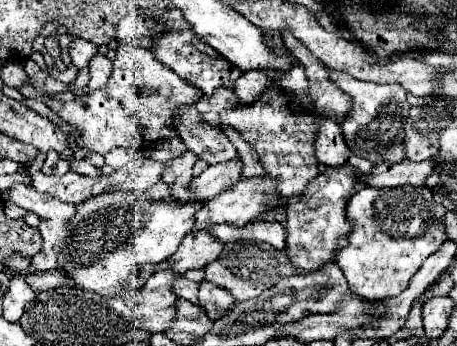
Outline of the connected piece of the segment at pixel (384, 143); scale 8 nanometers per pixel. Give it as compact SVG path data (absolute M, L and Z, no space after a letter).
M330 72L330 78L338 84L340 90L354 98L354 108L342 124L342 134L350 146L350 150L374 162L404 162L406 150L402 142L402 124L408 116L410 104L406 102L406 90L400 84L374 84L366 80L356 80L344 72Z

